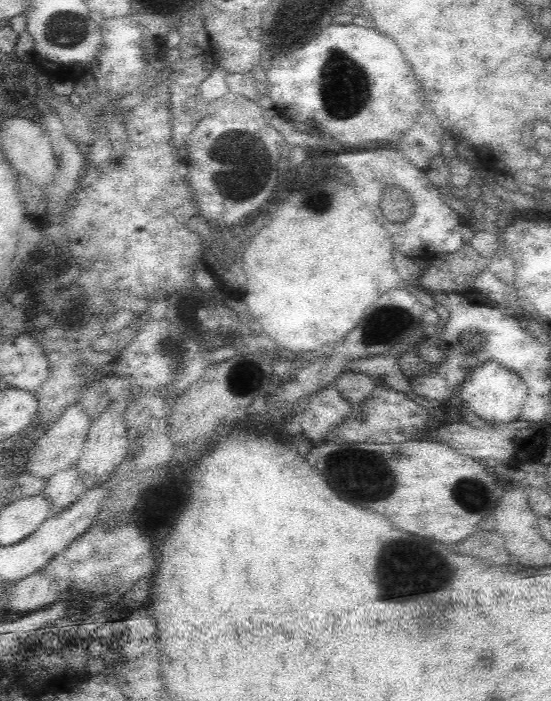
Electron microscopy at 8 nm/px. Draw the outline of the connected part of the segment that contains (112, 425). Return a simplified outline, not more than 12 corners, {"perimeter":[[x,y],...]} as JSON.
{"perimeter":[[126,404],[94,418],[75,469],[105,484],[128,454]]}

